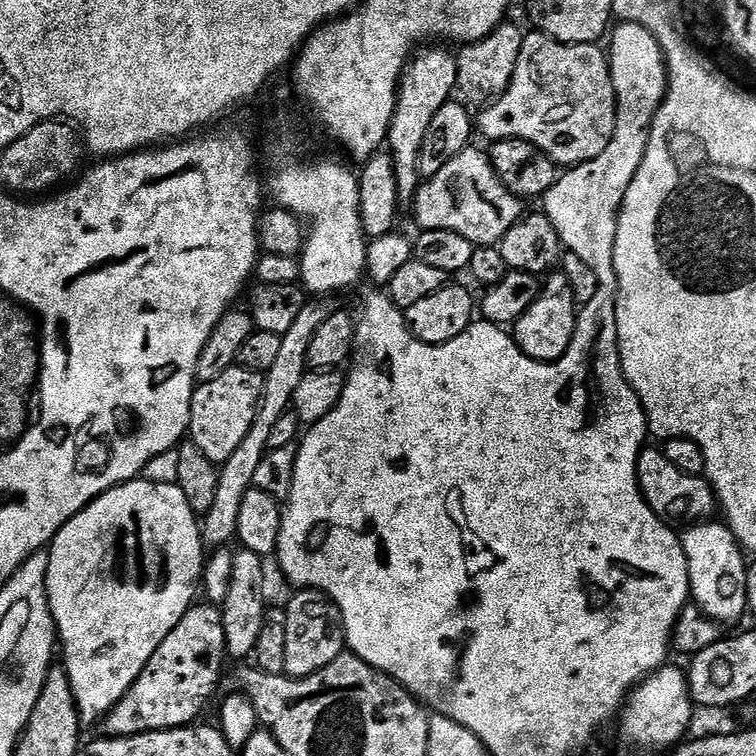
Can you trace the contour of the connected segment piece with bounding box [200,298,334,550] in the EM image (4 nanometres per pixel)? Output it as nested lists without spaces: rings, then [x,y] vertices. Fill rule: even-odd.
[[[312,298],[302,306],[298,313],[298,319],[290,325],[290,330],[282,336],[282,347],[270,370],[263,373],[264,393],[260,399],[260,409],[256,412],[254,426],[250,426],[250,434],[240,443],[238,450],[226,458],[224,464],[219,465],[220,477],[218,478],[218,491],[214,497],[214,506],[202,517],[200,524],[200,538],[204,542],[205,549],[215,550],[231,545],[236,540],[238,530],[238,509],[242,506],[242,498],[246,498],[246,490],[250,490],[254,482],[254,474],[258,470],[258,462],[268,453],[270,442],[270,430],[274,430],[278,418],[285,416],[292,406],[292,395],[298,390],[302,378],[309,372],[308,351],[310,350],[310,338],[314,338],[314,330],[326,322],[334,311],[333,301],[328,298]]]

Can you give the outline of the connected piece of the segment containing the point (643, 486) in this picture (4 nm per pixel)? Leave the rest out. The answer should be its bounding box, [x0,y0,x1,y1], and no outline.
[636,447,718,526]

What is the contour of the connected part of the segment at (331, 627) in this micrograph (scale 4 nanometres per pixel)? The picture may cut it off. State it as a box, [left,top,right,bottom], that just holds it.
[286,590,346,678]

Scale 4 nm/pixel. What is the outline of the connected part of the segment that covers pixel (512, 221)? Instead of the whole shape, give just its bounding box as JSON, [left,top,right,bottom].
[414,147,525,246]

